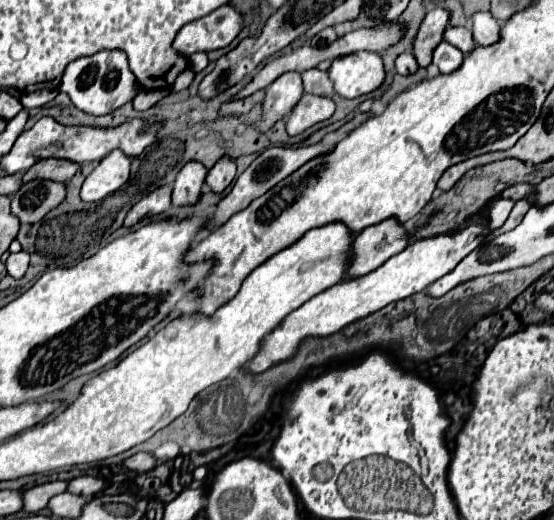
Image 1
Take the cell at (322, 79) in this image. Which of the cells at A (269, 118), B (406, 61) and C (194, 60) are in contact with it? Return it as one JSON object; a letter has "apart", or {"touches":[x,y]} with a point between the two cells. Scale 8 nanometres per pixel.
{"A":{"touches":[302,82]},"B":"apart","C":"apart"}

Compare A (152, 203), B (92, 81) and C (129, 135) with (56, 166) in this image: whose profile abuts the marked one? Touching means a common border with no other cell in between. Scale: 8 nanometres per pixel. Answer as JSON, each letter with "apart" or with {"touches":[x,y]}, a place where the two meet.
{"A":"apart","B":"apart","C":{"touches":[55,158]}}

